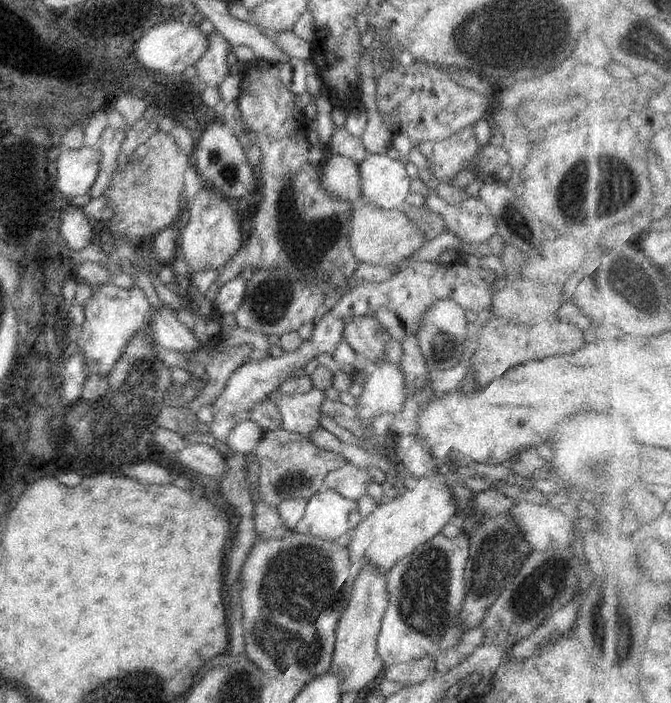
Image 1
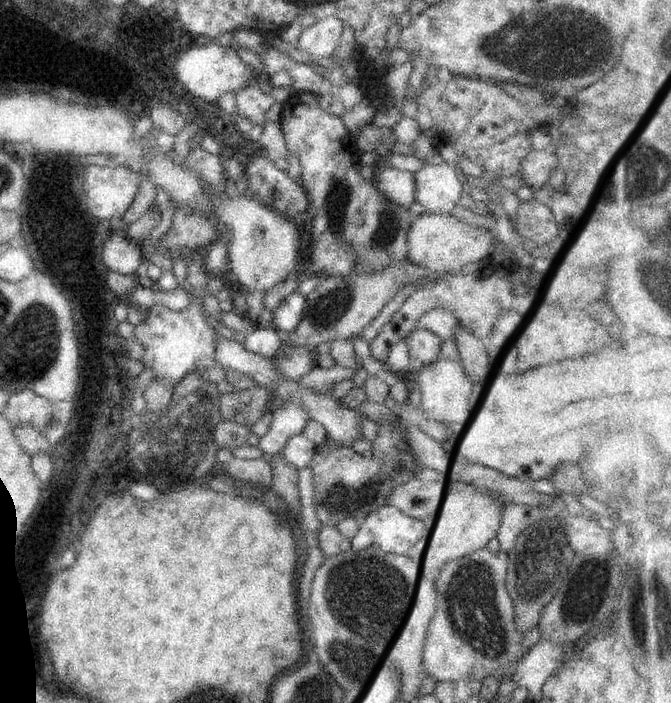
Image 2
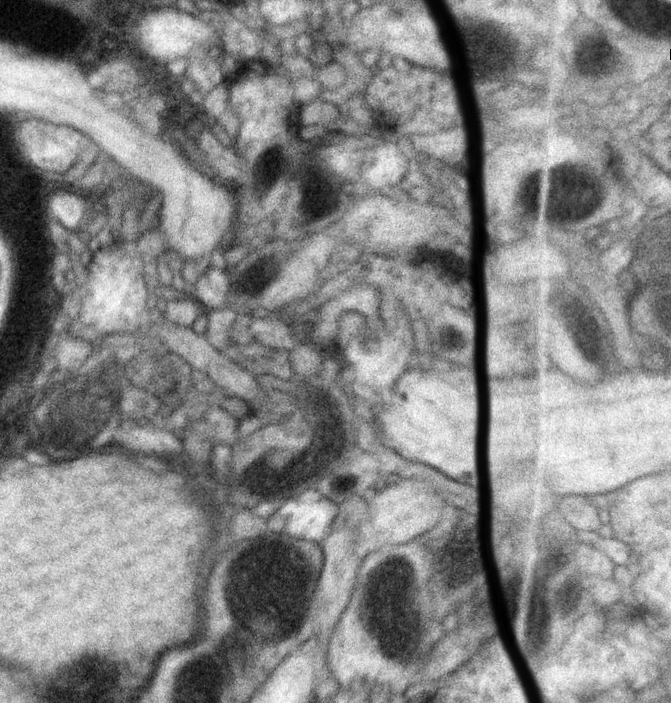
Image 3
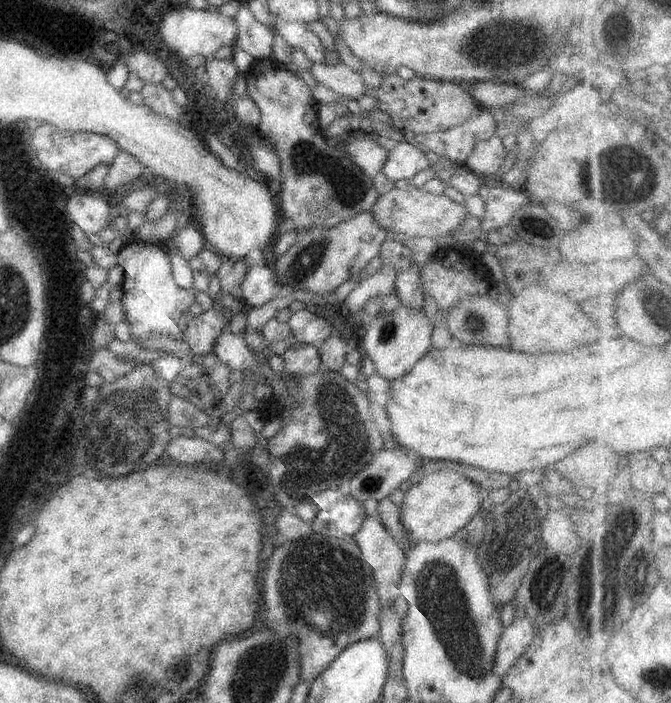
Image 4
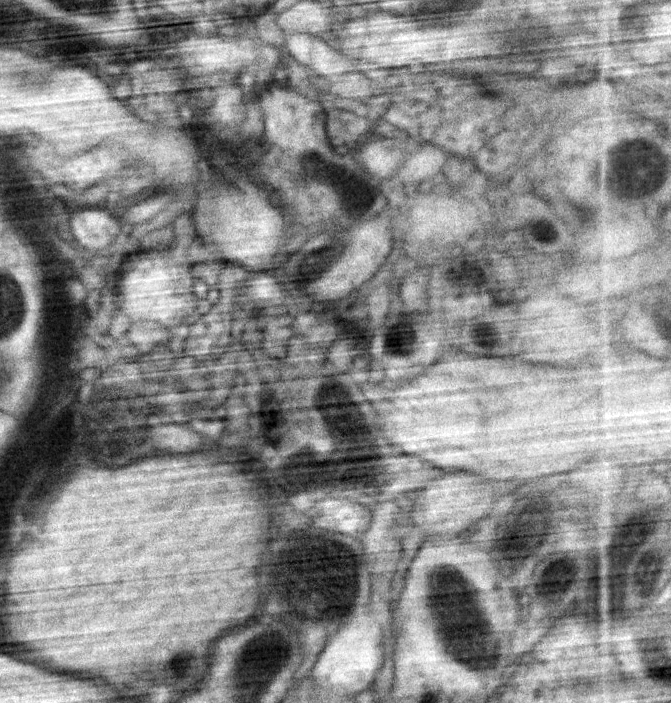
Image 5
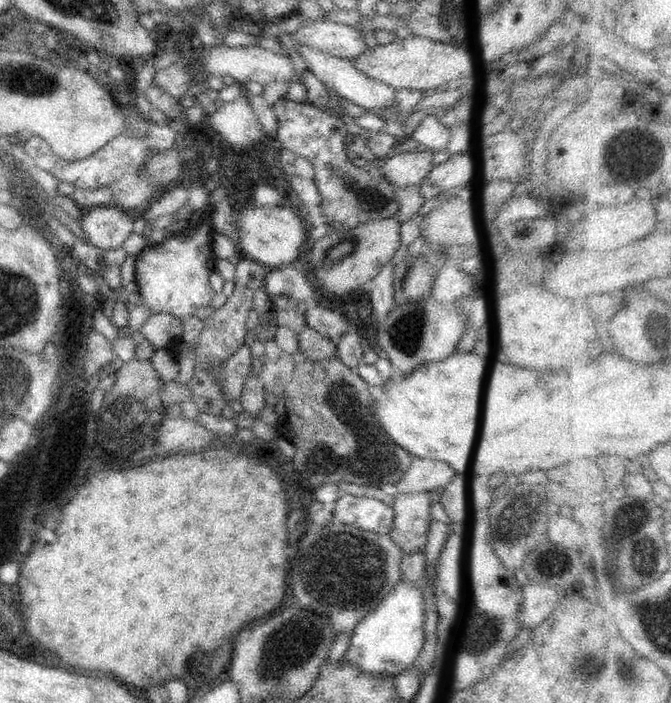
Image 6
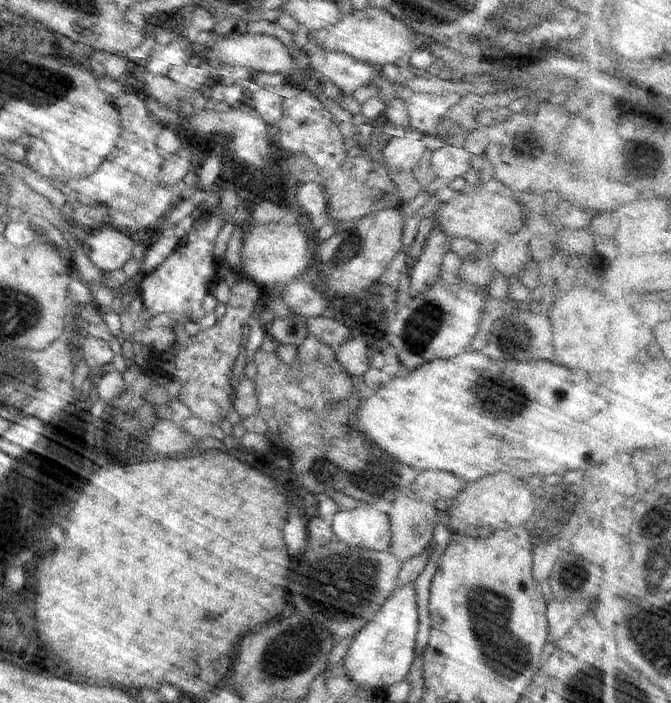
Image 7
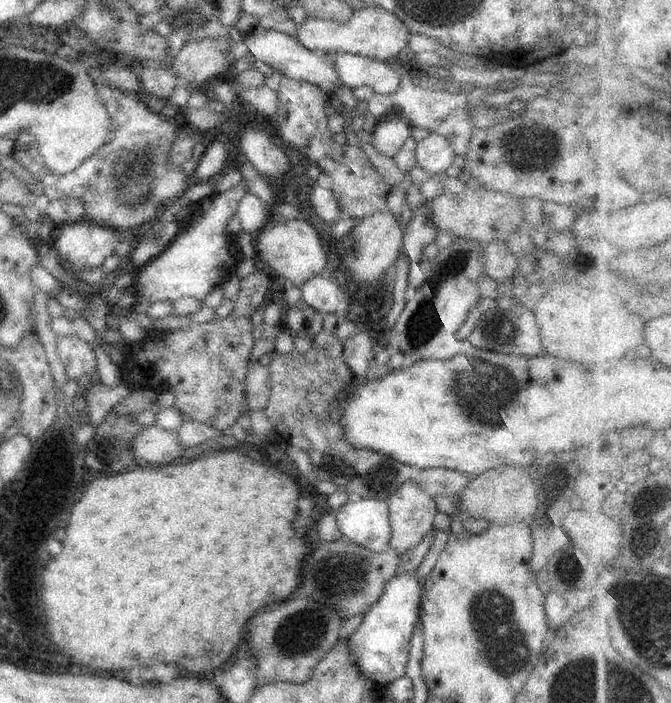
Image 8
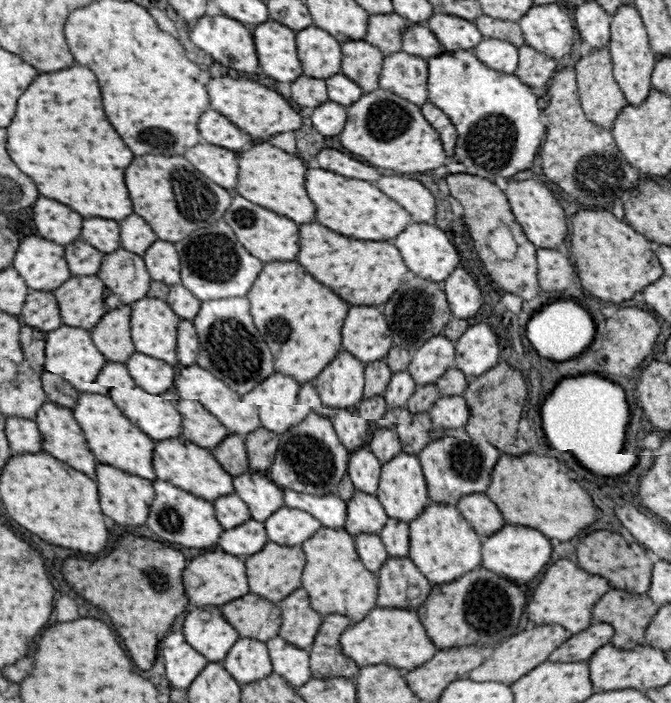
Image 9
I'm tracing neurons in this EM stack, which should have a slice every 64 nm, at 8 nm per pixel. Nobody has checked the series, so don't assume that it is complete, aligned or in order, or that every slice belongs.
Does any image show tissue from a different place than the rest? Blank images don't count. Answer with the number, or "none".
9

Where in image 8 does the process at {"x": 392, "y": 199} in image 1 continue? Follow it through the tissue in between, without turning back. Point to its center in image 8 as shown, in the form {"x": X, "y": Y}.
{"x": 434, "y": 153}

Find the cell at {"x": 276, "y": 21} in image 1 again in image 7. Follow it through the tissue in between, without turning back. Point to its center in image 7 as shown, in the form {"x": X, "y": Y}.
{"x": 317, "y": 13}

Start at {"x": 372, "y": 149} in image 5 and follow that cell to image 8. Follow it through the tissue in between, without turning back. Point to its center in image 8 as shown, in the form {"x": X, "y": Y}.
{"x": 388, "y": 139}

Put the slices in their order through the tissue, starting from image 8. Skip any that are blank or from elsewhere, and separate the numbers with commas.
8, 7, 6, 5, 4, 3, 2, 1

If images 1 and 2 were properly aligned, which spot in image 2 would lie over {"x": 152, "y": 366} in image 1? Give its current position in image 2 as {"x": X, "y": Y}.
{"x": 208, "y": 384}

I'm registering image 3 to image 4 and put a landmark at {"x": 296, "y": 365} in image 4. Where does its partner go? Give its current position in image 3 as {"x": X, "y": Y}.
{"x": 268, "y": 367}

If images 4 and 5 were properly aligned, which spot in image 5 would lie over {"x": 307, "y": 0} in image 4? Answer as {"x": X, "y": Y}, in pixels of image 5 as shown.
{"x": 314, "y": 11}

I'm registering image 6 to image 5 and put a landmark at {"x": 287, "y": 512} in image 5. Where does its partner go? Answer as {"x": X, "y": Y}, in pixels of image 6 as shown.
{"x": 304, "y": 507}

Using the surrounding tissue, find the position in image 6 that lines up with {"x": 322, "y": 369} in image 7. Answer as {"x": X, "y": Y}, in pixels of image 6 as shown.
{"x": 326, "y": 355}

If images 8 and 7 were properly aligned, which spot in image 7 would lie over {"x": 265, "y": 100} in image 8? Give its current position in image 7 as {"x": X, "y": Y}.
{"x": 268, "y": 100}

